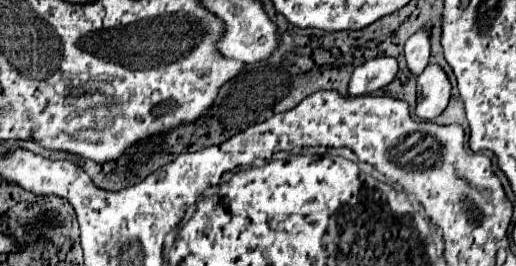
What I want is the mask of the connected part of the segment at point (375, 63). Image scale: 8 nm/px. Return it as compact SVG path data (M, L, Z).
M374 58L358 66L350 80L350 96L362 96L388 86L398 72L396 58Z

